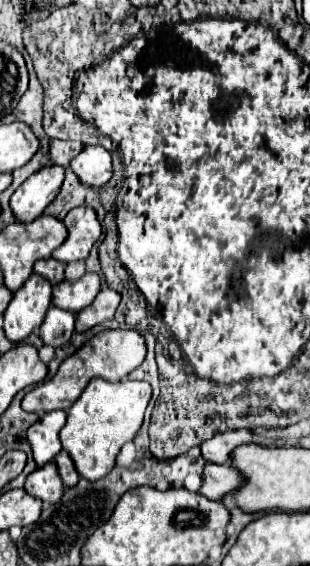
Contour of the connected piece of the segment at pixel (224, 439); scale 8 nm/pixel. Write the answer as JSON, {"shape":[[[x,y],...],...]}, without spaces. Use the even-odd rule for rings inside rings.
{"shape":[[[230,430],[230,432],[220,432],[216,436],[212,436],[210,440],[206,440],[204,444],[200,444],[202,456],[206,462],[212,464],[230,464],[230,452],[232,448],[240,446],[240,444],[262,444],[262,446],[270,446],[272,442],[262,438],[262,436],[254,436],[248,430]]]}

